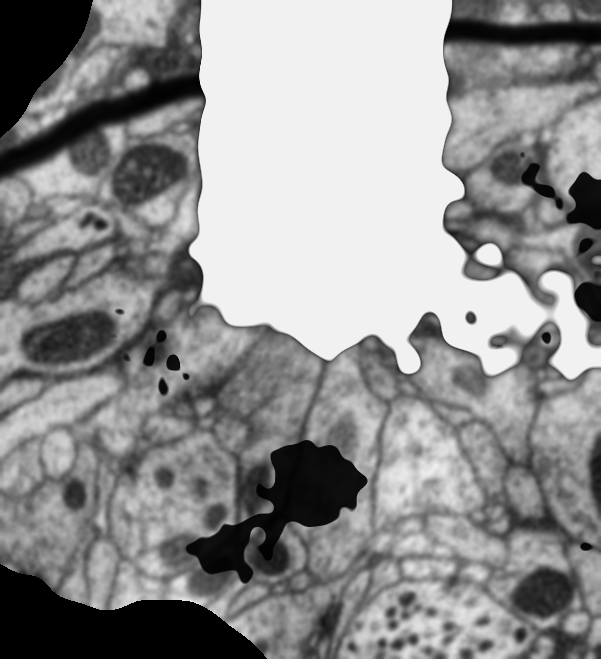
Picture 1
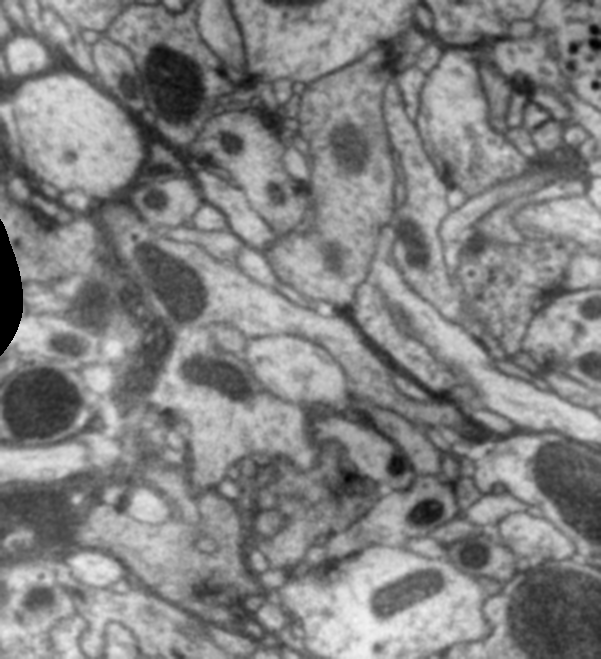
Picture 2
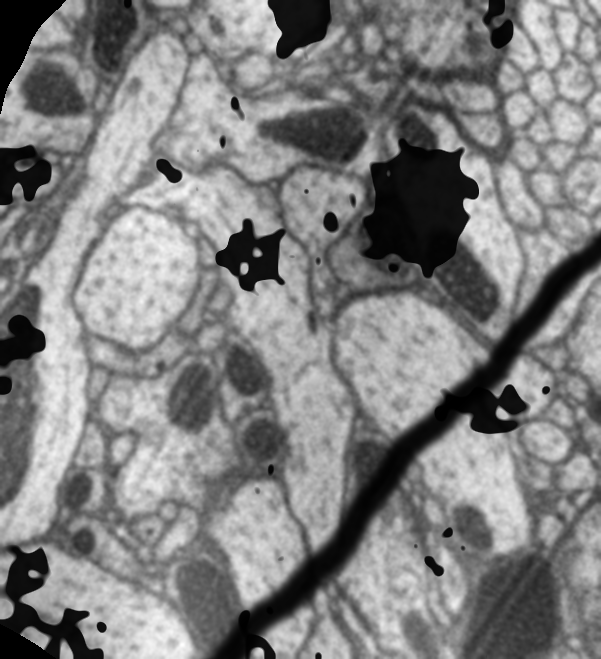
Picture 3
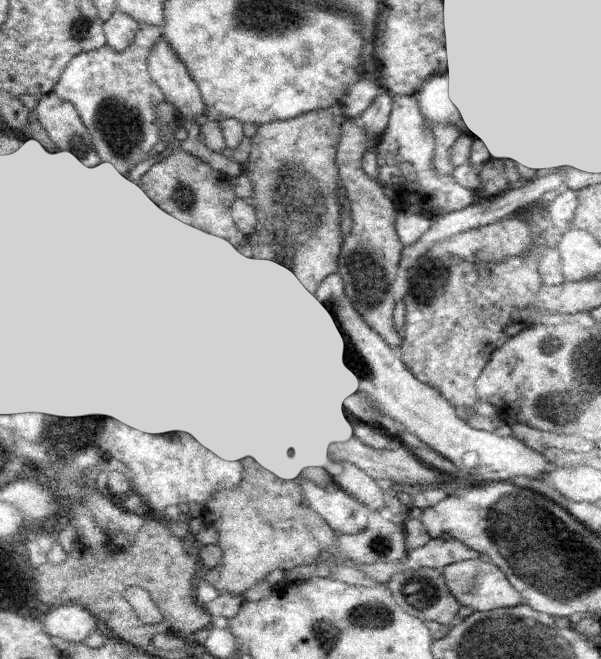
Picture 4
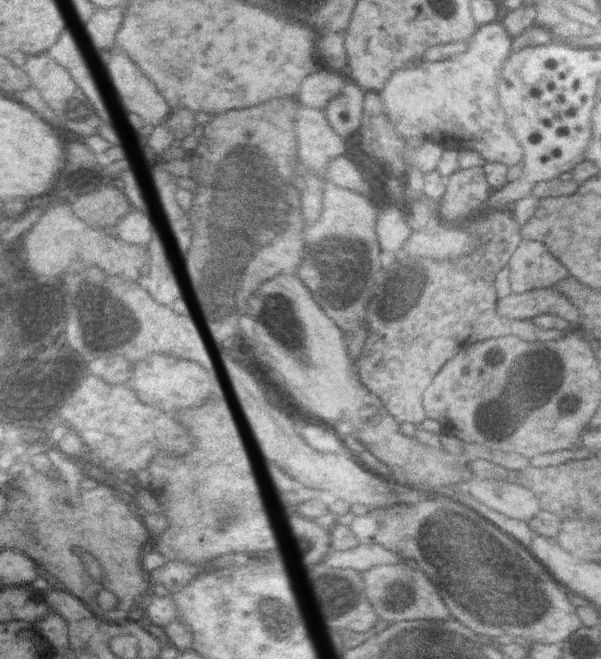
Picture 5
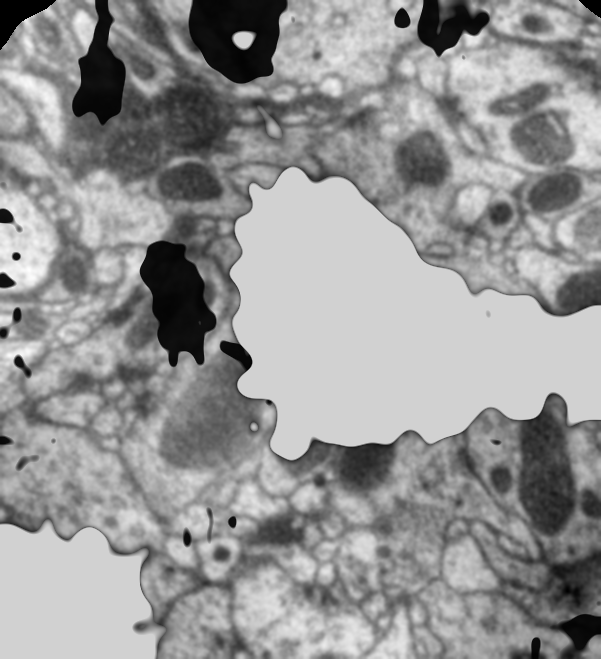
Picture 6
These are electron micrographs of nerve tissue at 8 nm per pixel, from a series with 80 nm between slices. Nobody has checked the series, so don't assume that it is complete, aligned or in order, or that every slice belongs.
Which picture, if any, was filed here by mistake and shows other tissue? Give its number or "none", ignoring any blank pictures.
3

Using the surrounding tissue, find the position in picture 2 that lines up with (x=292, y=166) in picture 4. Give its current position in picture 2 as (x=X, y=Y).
(x=336, y=115)

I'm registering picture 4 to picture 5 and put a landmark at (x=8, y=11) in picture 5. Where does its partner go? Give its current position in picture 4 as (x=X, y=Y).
(x=10, y=53)

